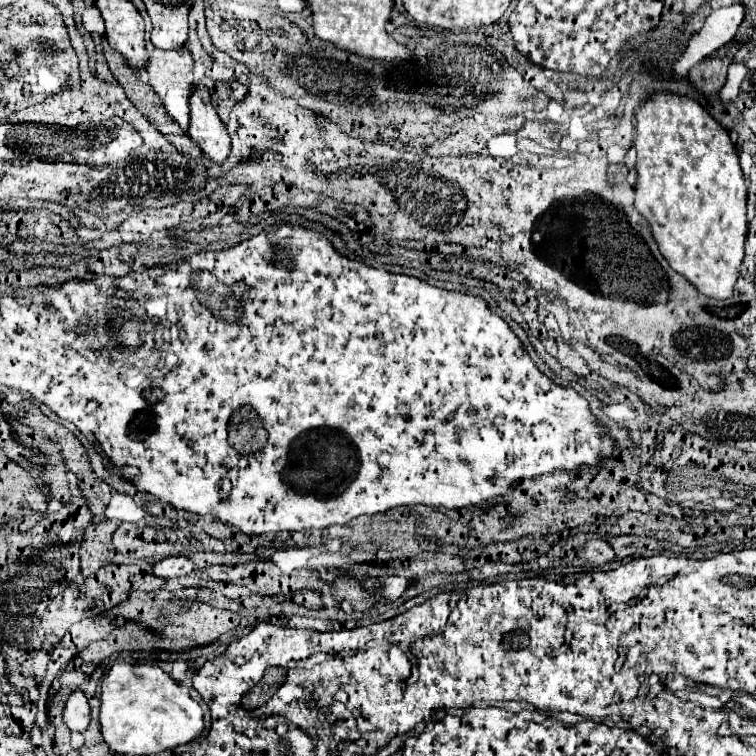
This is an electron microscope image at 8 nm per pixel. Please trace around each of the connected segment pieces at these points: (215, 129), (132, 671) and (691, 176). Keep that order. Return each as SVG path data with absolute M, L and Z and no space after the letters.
M199 83L191 93L189 107L191 107L191 123L189 123L191 139L215 163L223 163L225 157L229 155L231 143L229 143L227 129L221 123L215 107L211 103L209 87Z
M115 663L101 687L101 731L105 743L119 755L155 755L197 739L203 733L203 713L199 703L193 701L163 669L153 665Z
M669 91L649 95L635 119L639 151L635 209L649 221L663 257L675 271L685 275L699 293L729 299L747 237L745 177L729 131L695 99Z

